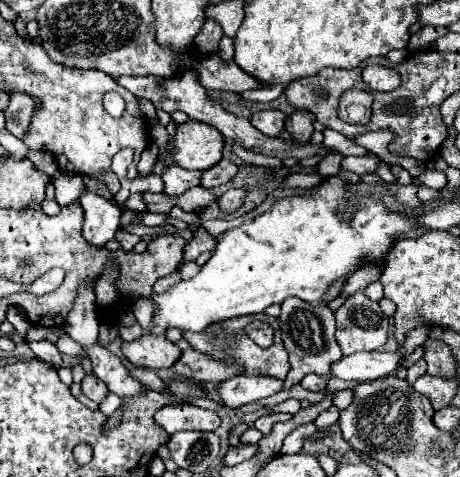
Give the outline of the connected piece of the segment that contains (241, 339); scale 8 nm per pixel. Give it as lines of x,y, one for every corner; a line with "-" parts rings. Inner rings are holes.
258,314
258,316
238,316
238,318
230,318
230,320
222,320
216,324
210,324
204,332
190,332
184,330
182,338
198,352
208,354
214,360
222,360
226,364
236,364
242,368
244,376
272,376
272,378
280,378
284,380
290,364
288,364
288,356
286,350
282,348
282,340
280,340
280,328
278,328
278,320
266,314
-
254,320
264,320
274,328
274,342
268,348
260,348
254,340
248,338
248,334
244,332
244,328
254,322

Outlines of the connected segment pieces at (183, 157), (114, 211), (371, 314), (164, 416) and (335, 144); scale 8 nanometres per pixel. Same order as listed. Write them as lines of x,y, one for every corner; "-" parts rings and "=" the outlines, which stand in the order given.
188,120
176,126
174,158
186,170
208,170
222,160
224,136
210,124
=
86,190
80,196
84,208
84,238
94,246
104,246
114,238
114,232
120,226
122,210
110,200
=
364,292
352,294
336,312
336,340
344,356
360,350
378,350
388,338
388,316
380,310
378,302
372,302
=
170,404
154,414
154,422
160,424
166,434
174,434
180,430
216,430
220,426
220,418
212,410
204,410
192,404
=
324,130
324,142
328,144
328,148
334,148
341,152
343,156
363,156
364,154
372,154
362,146
357,145
350,138
342,136
336,130

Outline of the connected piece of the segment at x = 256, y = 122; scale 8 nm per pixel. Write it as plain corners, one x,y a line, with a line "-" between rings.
262,110
262,112
254,112
250,116
250,124
260,130
266,136
280,136
280,132
284,130
284,120
286,116
280,110

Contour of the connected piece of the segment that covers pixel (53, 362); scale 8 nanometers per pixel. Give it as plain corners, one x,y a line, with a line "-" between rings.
40,340
40,342
30,342
28,344
30,346
30,350
36,354
36,358
42,358
46,364
50,364
52,368
60,368
62,366
62,356
60,356
60,352
58,352
58,348
52,344
52,342
48,342
48,340

